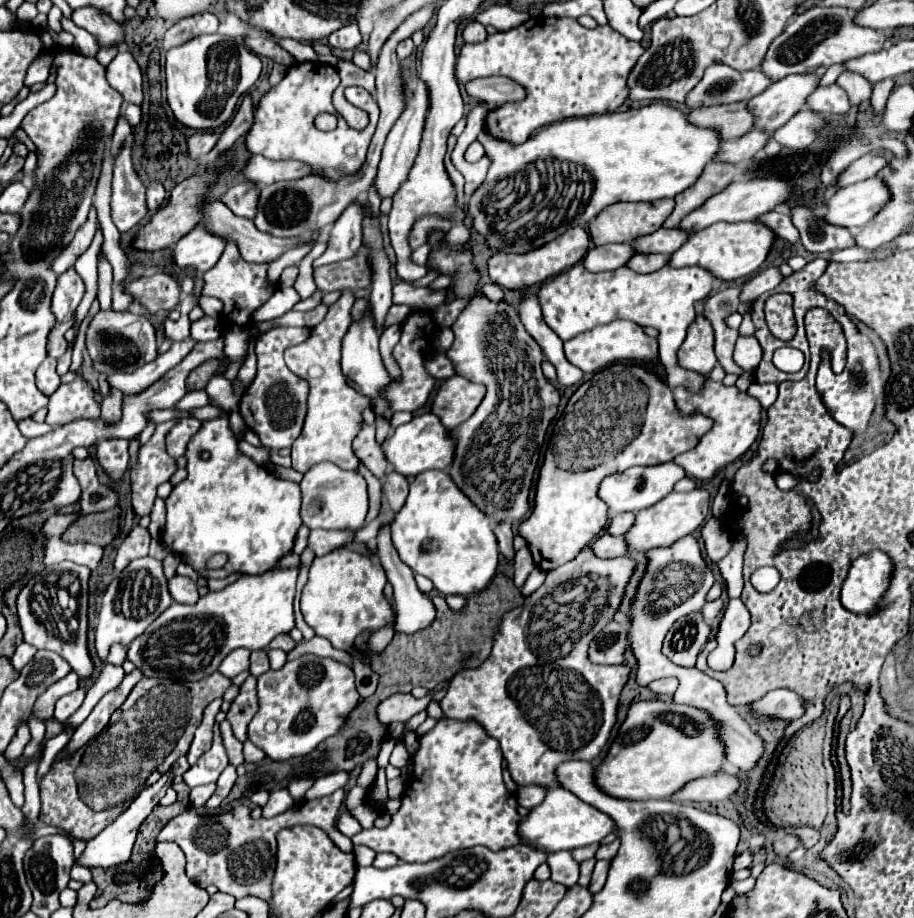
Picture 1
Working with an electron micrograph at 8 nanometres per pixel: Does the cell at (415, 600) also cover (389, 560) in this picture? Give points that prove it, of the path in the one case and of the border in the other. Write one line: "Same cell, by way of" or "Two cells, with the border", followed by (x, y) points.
Same cell, by way of (412, 602)

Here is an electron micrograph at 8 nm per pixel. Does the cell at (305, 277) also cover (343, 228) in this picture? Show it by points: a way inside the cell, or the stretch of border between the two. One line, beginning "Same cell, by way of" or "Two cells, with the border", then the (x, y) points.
Two cells, with the border (313, 267), (314, 261), (317, 260), (326, 251), (327, 241), (329, 238), (329, 231)

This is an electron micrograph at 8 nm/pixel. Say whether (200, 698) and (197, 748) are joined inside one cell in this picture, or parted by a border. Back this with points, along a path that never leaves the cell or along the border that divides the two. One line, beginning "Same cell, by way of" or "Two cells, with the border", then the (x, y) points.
Two cells, with the border (186, 755), (194, 739), (195, 731), (202, 721), (203, 711), (206, 709), (206, 706), (216, 698), (222, 697)

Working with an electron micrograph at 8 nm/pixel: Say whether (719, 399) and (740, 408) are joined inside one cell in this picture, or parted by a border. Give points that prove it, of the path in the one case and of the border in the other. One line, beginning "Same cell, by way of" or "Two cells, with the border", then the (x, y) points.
Same cell, by way of (727, 407)

